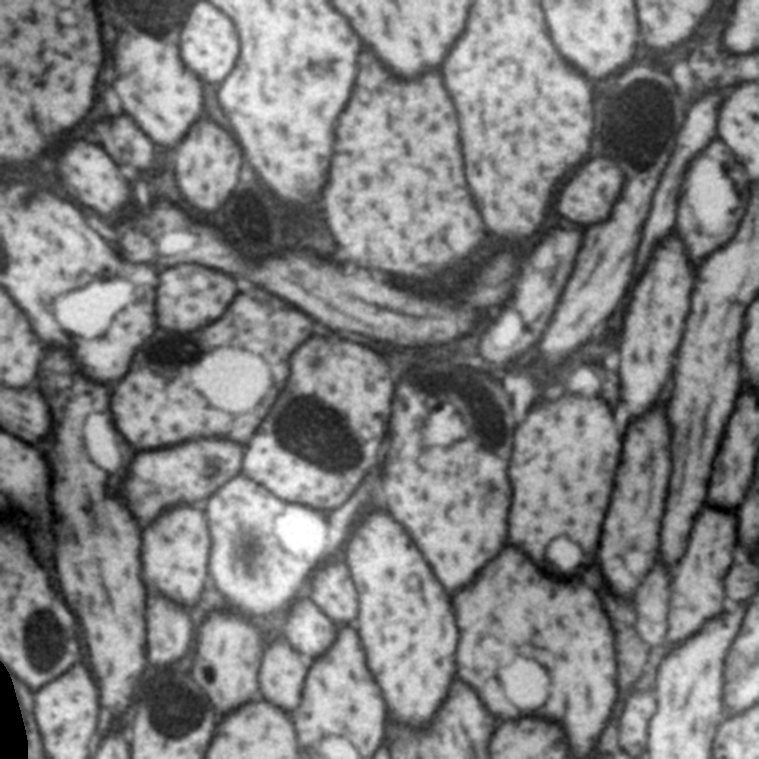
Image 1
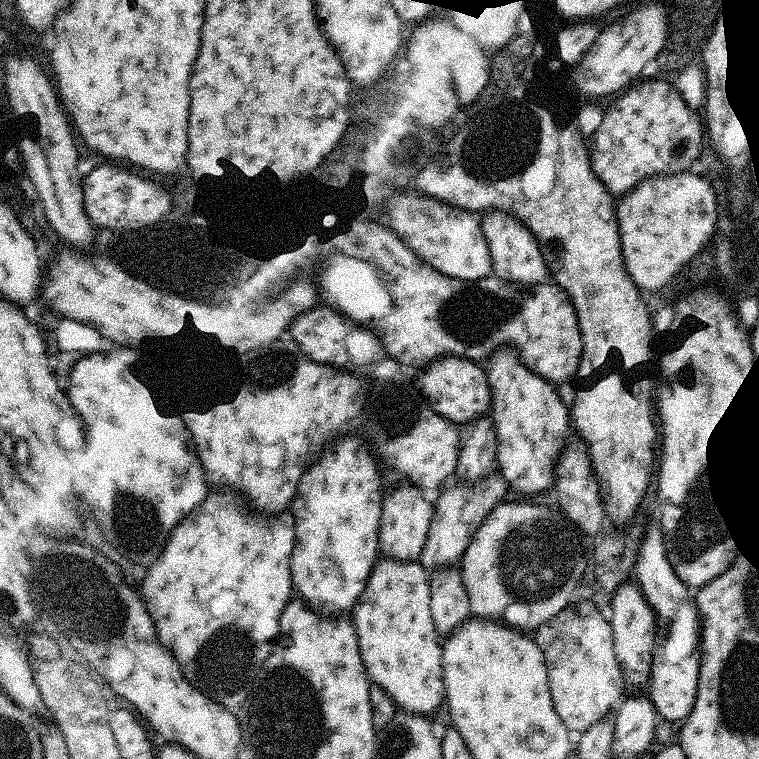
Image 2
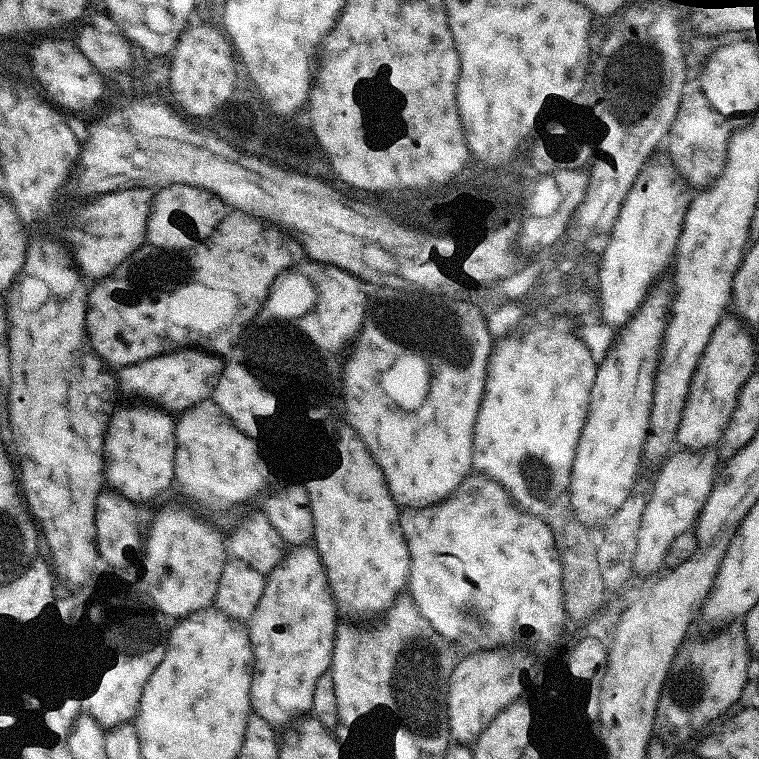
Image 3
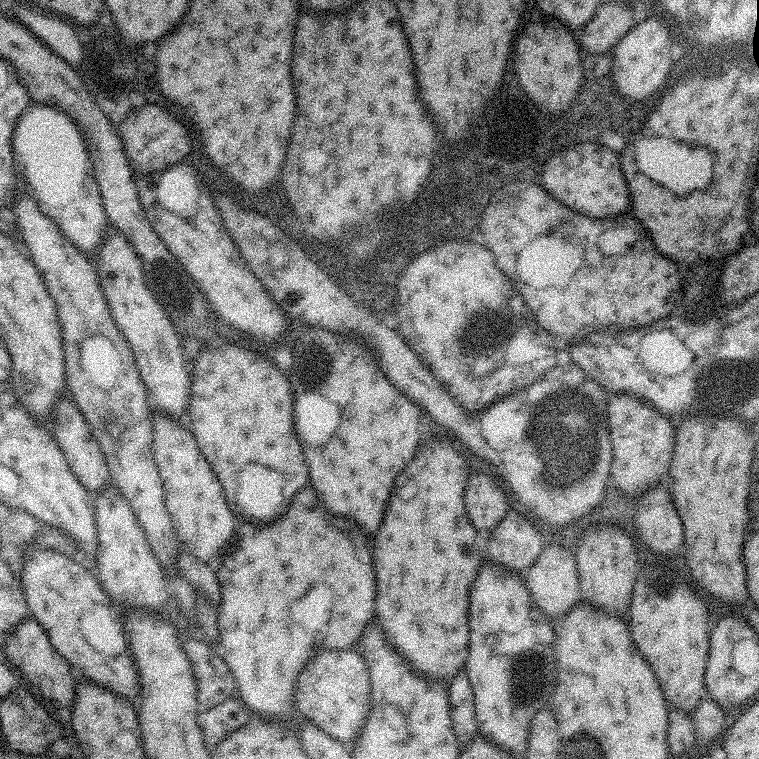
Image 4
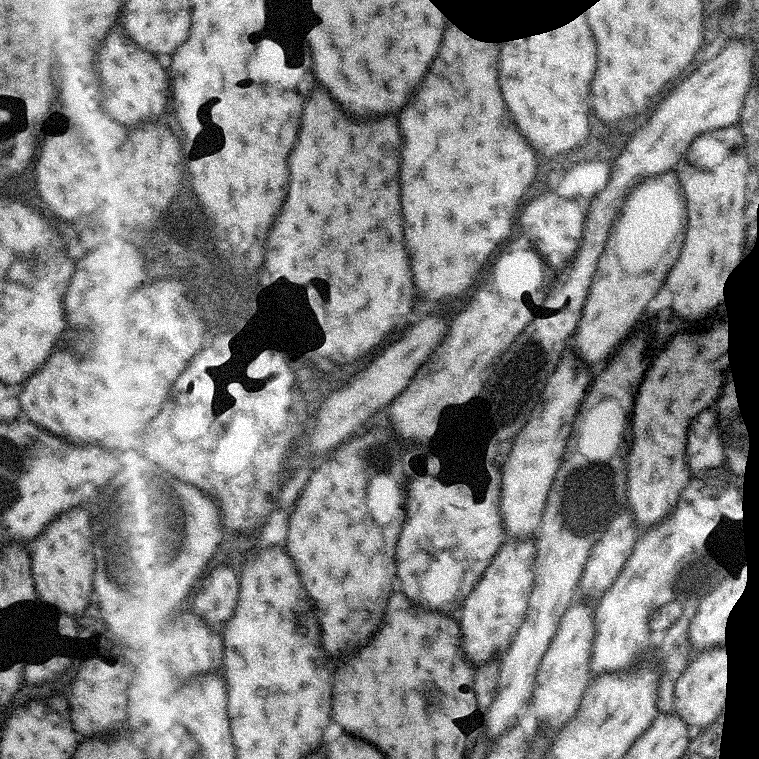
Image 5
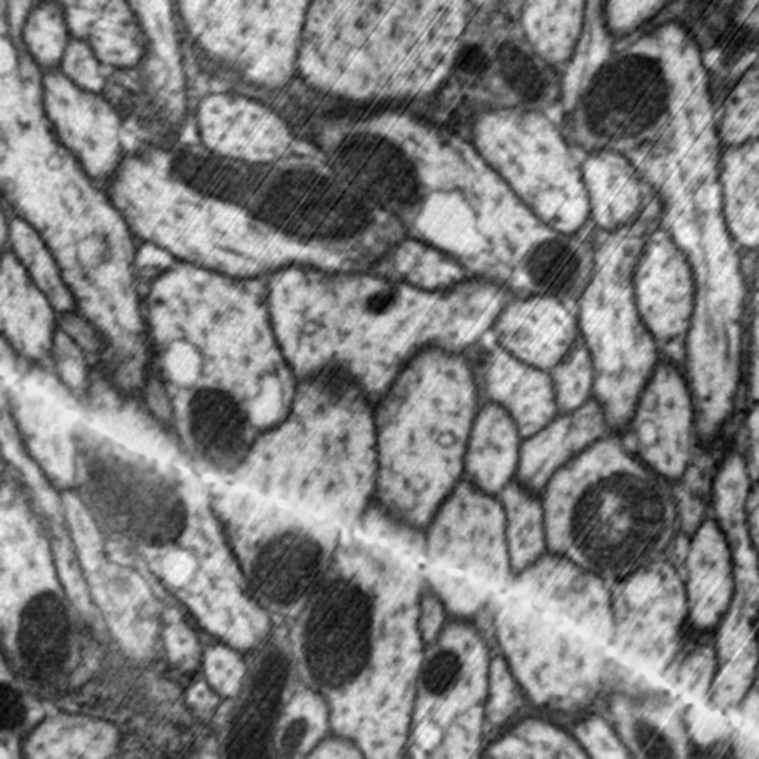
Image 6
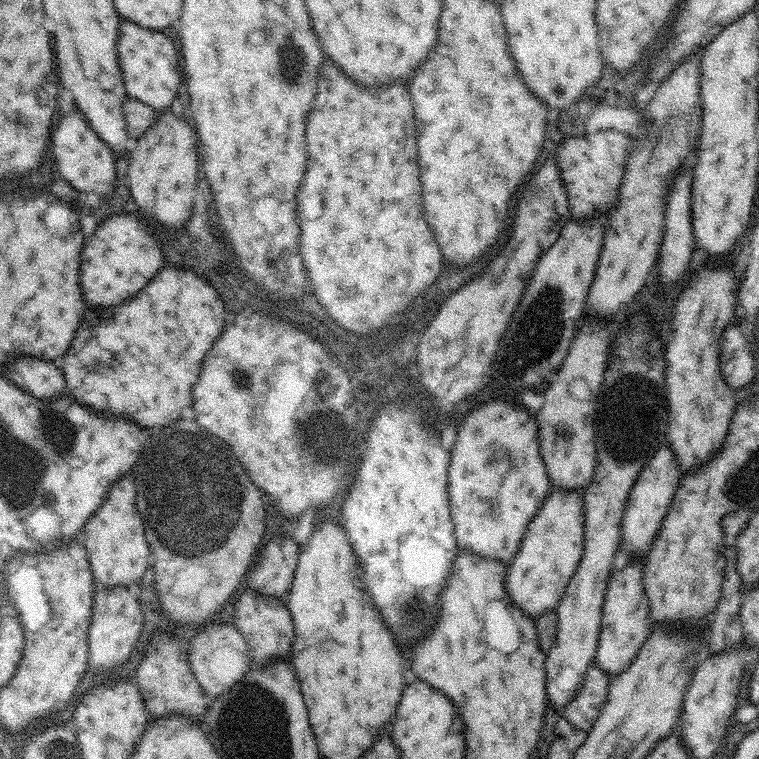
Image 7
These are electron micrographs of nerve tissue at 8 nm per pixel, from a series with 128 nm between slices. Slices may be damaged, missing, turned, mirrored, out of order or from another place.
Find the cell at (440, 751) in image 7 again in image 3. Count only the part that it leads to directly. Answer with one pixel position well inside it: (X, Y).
(481, 687)

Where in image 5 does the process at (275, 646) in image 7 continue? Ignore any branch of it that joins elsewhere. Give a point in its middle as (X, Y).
(194, 650)

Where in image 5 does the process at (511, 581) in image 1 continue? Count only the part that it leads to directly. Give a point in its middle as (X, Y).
(410, 693)

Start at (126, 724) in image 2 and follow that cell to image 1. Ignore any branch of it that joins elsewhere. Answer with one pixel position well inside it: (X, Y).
(639, 712)

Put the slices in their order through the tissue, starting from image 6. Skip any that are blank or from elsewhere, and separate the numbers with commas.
6, 2, 3, 1, 4, 5, 7

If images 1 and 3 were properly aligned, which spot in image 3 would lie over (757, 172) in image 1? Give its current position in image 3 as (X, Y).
(747, 142)

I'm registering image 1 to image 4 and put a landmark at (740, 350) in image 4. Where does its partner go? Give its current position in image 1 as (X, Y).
(62, 498)

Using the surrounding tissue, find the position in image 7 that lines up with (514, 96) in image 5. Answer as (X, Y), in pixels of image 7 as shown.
(519, 24)

